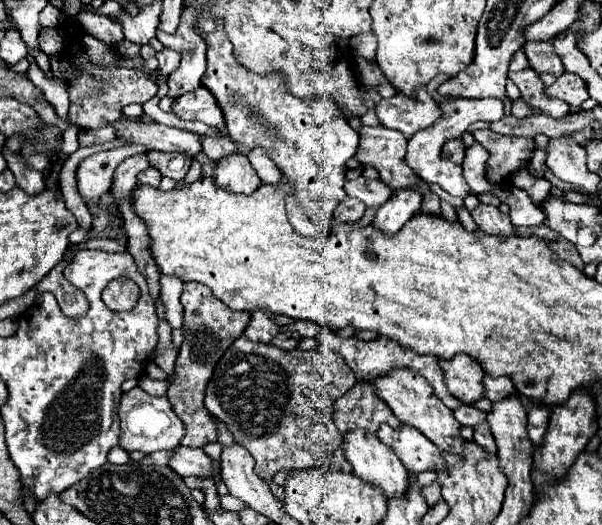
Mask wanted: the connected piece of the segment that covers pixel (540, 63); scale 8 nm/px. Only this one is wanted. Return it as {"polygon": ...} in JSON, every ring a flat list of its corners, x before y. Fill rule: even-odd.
{"polygon":[[535,41,535,43,527,43,525,45,525,55,529,59,529,65,537,71,537,73,551,73,555,77,563,75,563,63,557,57,557,53,553,53,553,45,551,41]]}

